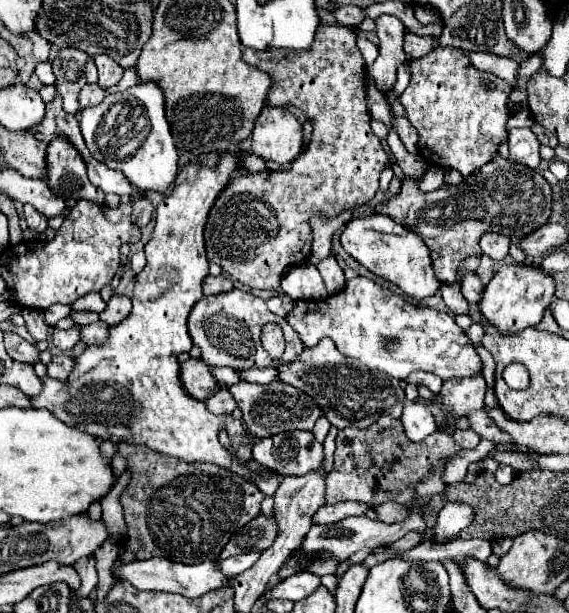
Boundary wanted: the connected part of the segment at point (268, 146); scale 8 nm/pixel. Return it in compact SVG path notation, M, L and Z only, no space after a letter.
M265 105L255 121L251 151L277 165L291 163L303 151L303 125L285 107Z

